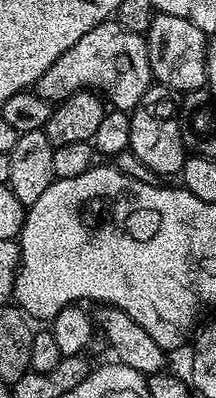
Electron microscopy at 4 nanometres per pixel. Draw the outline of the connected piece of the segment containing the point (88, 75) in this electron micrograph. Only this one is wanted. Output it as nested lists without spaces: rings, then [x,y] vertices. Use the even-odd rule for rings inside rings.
[[[109,18],[94,26],[94,30],[86,30],[86,34],[82,34],[82,38],[78,38],[78,42],[74,42],[74,46],[70,46],[70,50],[66,50],[58,62],[54,62],[54,66],[50,66],[42,78],[38,78],[34,91],[55,106],[75,92],[99,90],[113,109],[131,110],[140,103],[142,94],[146,94],[153,83],[147,39]]]

